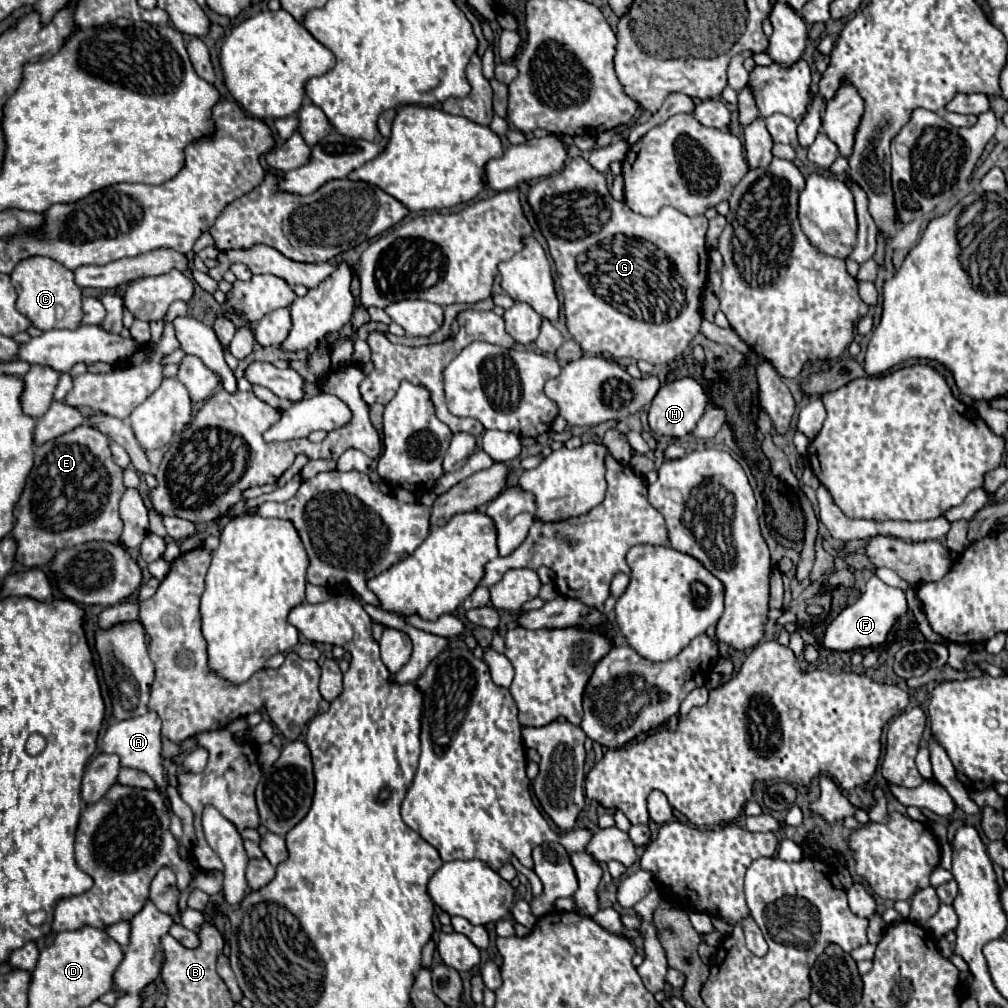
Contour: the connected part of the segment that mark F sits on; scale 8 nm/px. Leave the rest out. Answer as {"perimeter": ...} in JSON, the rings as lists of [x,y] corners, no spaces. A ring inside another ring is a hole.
{"perimeter":[[[872,577],[866,583],[866,591],[860,595],[860,599],[846,607],[826,629],[824,633],[824,647],[832,651],[852,651],[852,649],[876,649],[888,641],[888,635],[894,627],[894,623],[906,615],[908,605],[902,589],[890,587],[882,583],[878,577]]]}

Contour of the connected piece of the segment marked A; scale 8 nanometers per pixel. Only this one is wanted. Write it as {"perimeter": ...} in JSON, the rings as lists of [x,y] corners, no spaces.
{"perimeter":[[[148,711],[142,717],[132,717],[132,719],[124,719],[124,721],[118,721],[114,725],[110,725],[108,731],[104,733],[102,751],[118,755],[122,767],[140,769],[140,771],[148,773],[154,779],[156,787],[162,789],[162,793],[166,791],[166,777],[164,777],[162,757],[160,757],[160,751],[162,751],[162,743],[160,743],[160,719],[158,719],[156,713]]]}

